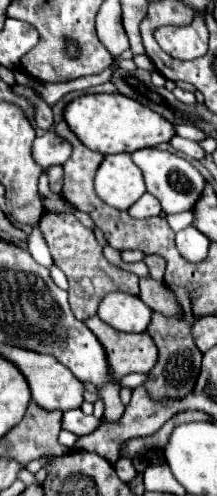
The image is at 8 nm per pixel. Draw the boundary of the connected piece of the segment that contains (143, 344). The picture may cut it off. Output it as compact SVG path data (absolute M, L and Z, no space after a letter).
M98 316L86 320L86 326L94 332L94 336L98 336L98 340L102 340L102 344L106 348L106 356L110 356L110 366L114 368L114 376L126 376L132 372L150 372L156 366L158 348L148 332L134 332L134 334L118 332L114 328L110 328L108 324L104 324Z

